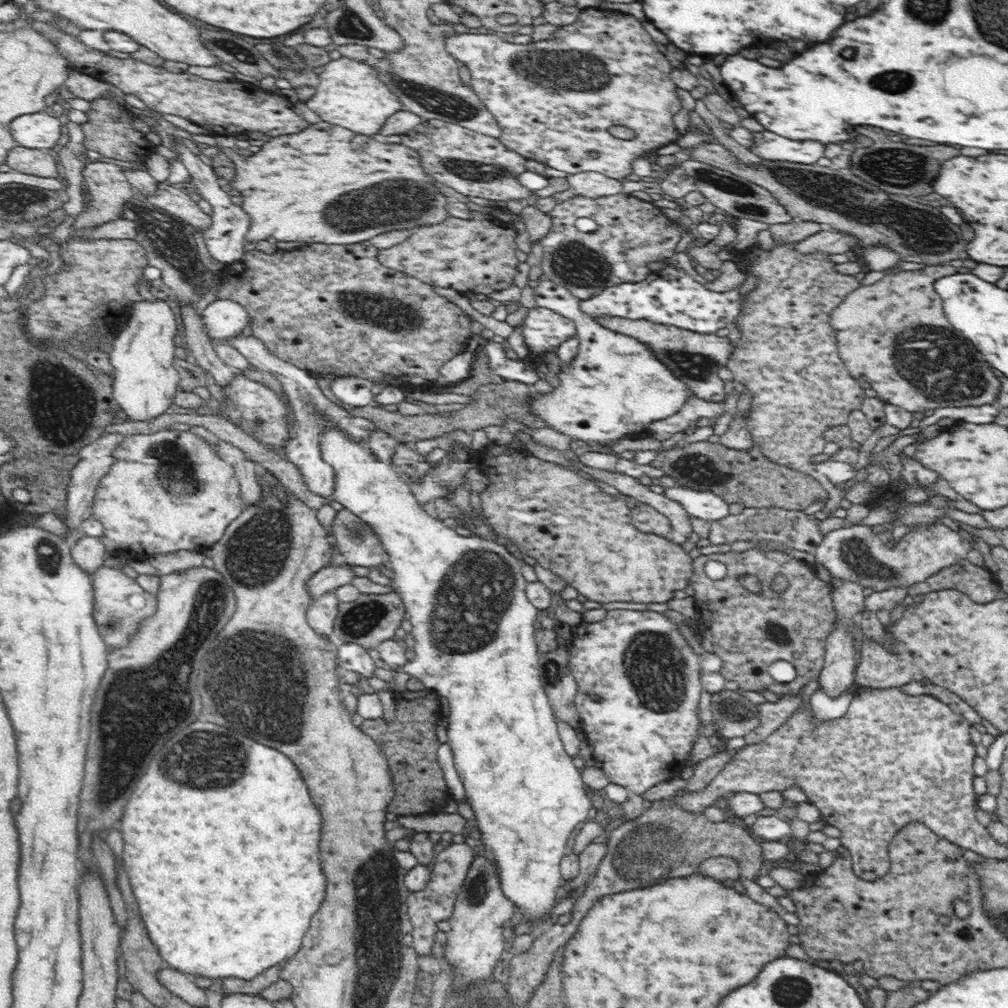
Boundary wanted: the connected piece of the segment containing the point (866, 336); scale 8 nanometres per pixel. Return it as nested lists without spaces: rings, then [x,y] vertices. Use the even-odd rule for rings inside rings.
[[[927,265],[922,270],[912,270],[912,272],[898,272],[898,274],[888,274],[882,280],[872,283],[871,286],[860,286],[857,290],[850,292],[846,299],[834,308],[830,316],[829,323],[833,328],[835,340],[837,341],[838,352],[843,364],[854,378],[862,378],[867,383],[872,385],[871,388],[876,390],[877,397],[885,403],[890,403],[898,408],[902,408],[910,412],[923,412],[928,409],[936,409],[938,407],[963,407],[963,406],[982,406],[983,404],[994,404],[998,398],[1001,383],[999,378],[994,376],[991,365],[984,360],[982,353],[973,345],[971,340],[956,330],[949,324],[943,310],[942,298],[935,290],[935,284],[940,278],[957,274],[958,269],[954,266],[946,265]]]

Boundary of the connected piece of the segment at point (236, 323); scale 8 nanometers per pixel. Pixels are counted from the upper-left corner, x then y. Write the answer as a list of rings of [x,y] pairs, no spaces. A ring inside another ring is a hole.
[[[217,299],[204,308],[202,318],[209,337],[218,342],[225,342],[228,338],[238,336],[251,316],[240,304],[227,299]]]

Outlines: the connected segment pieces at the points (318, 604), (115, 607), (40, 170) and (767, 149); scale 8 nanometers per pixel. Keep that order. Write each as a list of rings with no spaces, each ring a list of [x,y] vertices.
[[[334,590],[323,594],[318,600],[312,600],[307,608],[306,618],[308,624],[320,635],[330,638],[332,641],[332,630],[334,620],[338,616],[338,606],[341,602],[336,597]]]
[[[102,567],[91,574],[94,587],[94,618],[100,634],[108,648],[122,648],[136,634],[140,620],[154,614],[156,595],[144,591],[136,582],[121,570]]]
[[[17,145],[6,156],[6,162],[14,171],[42,178],[57,178],[56,158],[47,149],[31,149]]]
[[[766,129],[751,133],[753,145],[749,148],[750,152],[760,156],[763,160],[816,164],[824,156],[826,146],[821,142],[794,141]]]

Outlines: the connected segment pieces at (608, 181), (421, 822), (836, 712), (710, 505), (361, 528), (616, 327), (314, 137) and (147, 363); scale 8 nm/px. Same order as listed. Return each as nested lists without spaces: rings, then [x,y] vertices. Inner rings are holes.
[[[579,172],[578,174],[568,174],[566,178],[570,188],[568,188],[568,192],[558,194],[558,202],[564,202],[576,195],[598,198],[616,196],[623,192],[620,180],[604,176],[599,172]]]
[[[440,813],[436,815],[424,814],[424,816],[399,816],[397,820],[399,826],[414,830],[419,834],[430,832],[451,832],[452,834],[460,834],[466,831],[466,819],[460,814]]]
[[[817,689],[810,697],[813,722],[820,724],[826,720],[843,718],[849,710],[853,695],[846,689],[842,694],[832,697],[824,689]]]
[[[676,485],[667,488],[663,494],[679,502],[686,509],[689,517],[712,522],[729,516],[729,503],[712,492],[700,492],[699,490]]]
[[[348,509],[337,512],[332,539],[346,565],[378,568],[387,564],[387,552],[379,536]]]
[[[601,317],[594,319],[596,323],[614,332],[638,339],[642,344],[648,345],[652,353],[661,360],[675,378],[684,382],[693,394],[702,400],[720,402],[725,398],[724,383],[718,378],[721,368],[727,367],[730,354],[735,346],[730,343],[726,333],[702,334],[686,330],[677,326],[662,325],[646,319],[628,319],[618,317]]]
[[[321,121],[294,134],[267,138],[261,149],[249,157],[238,155],[235,150],[236,147],[220,148],[234,161],[236,178],[229,185],[240,191],[242,210],[250,219],[246,244],[268,241],[269,238],[282,242],[340,246],[368,243],[374,236],[392,230],[413,230],[420,226],[442,224],[448,216],[446,207],[451,199],[432,185],[434,180],[421,168],[420,154],[402,143],[386,143],[377,136],[356,134],[341,126]]]
[[[145,300],[133,305],[130,318],[117,334],[109,353],[110,364],[115,369],[112,392],[130,420],[154,420],[172,406],[180,382],[180,375],[173,366],[175,335],[174,312],[168,302]]]

